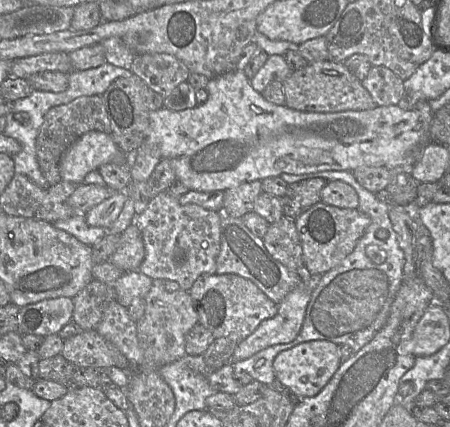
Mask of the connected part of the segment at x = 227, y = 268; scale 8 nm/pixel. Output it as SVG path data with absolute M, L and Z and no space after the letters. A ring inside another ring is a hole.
M222 214L220 239L221 249L216 261L216 274L235 274L250 280L277 305L302 282L302 272L289 270L273 258L263 239L255 236L241 218Z

